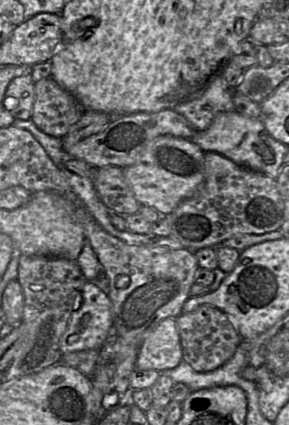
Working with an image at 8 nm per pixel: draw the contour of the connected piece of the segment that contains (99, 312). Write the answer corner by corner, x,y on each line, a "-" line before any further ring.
87,281
82,289
80,303
72,312
61,337
61,353
100,349
112,325
112,305
108,295
95,283

